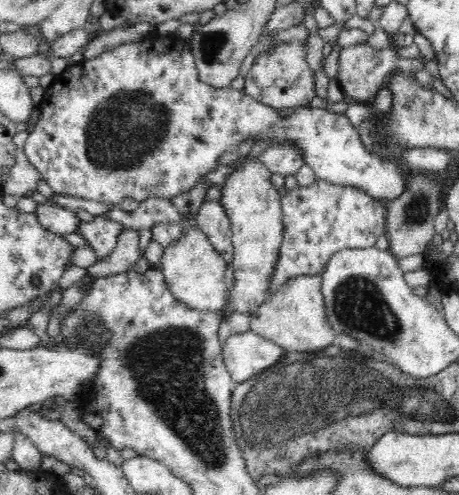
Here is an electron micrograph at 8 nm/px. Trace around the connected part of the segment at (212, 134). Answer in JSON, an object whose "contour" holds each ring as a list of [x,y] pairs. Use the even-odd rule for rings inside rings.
{"contour":[[[171,32],[168,36],[160,36],[151,33],[137,42],[128,42],[113,46],[111,49],[105,51],[105,53],[101,53],[101,55],[97,55],[95,58],[89,60],[75,59],[61,75],[55,75],[53,81],[50,81],[49,86],[45,88],[44,98],[38,107],[40,118],[36,123],[37,125],[35,125],[35,129],[28,134],[27,139],[24,141],[23,153],[27,161],[37,169],[41,174],[41,179],[51,187],[55,195],[59,194],[62,196],[103,202],[111,207],[118,206],[125,197],[133,198],[140,203],[141,201],[145,201],[145,199],[149,199],[149,197],[161,197],[162,199],[171,201],[171,199],[175,199],[175,197],[181,195],[181,193],[189,192],[193,187],[197,187],[197,184],[201,183],[199,181],[202,179],[203,175],[205,176],[207,172],[217,167],[219,157],[221,157],[227,149],[230,147],[237,147],[237,145],[243,143],[244,140],[250,139],[250,136],[253,136],[255,140],[258,138],[259,140],[273,138],[274,141],[270,145],[280,143],[297,144],[297,146],[301,148],[301,152],[303,152],[305,163],[313,168],[317,178],[324,179],[335,185],[355,187],[365,192],[365,194],[369,194],[369,197],[373,197],[375,200],[385,203],[393,202],[408,189],[406,173],[395,166],[393,162],[383,160],[373,152],[367,151],[365,145],[361,142],[360,134],[358,133],[359,129],[351,124],[351,121],[345,114],[339,114],[332,110],[327,111],[322,105],[316,104],[309,108],[298,108],[292,113],[293,115],[287,117],[287,119],[281,119],[277,110],[252,99],[244,92],[232,89],[232,87],[228,87],[224,90],[213,89],[209,85],[201,83],[188,41],[181,38],[176,32]]]}

